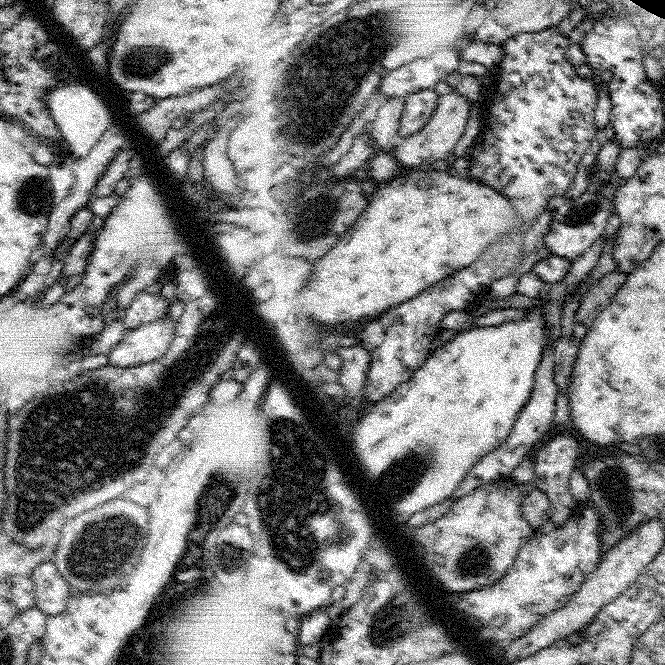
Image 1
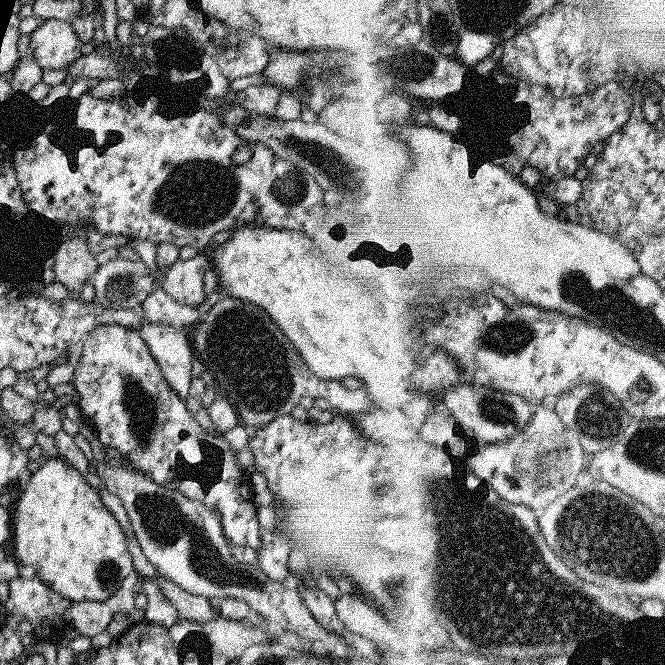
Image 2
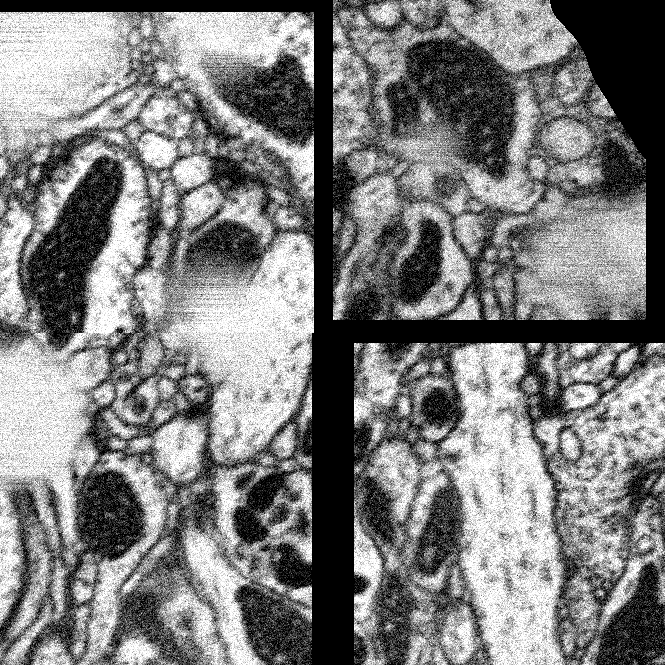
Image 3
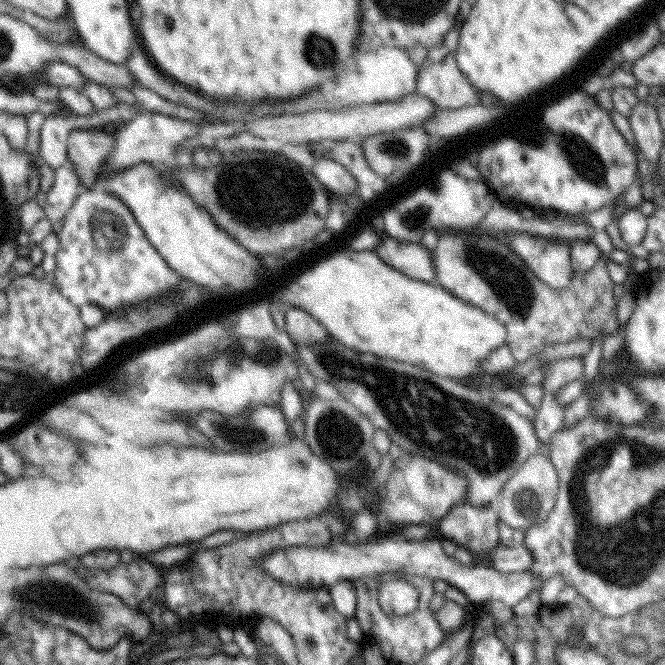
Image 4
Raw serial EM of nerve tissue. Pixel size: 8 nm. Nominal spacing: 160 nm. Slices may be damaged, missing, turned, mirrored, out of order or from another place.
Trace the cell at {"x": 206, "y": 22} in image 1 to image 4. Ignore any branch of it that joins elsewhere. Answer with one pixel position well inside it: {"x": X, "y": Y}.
{"x": 518, "y": 44}

